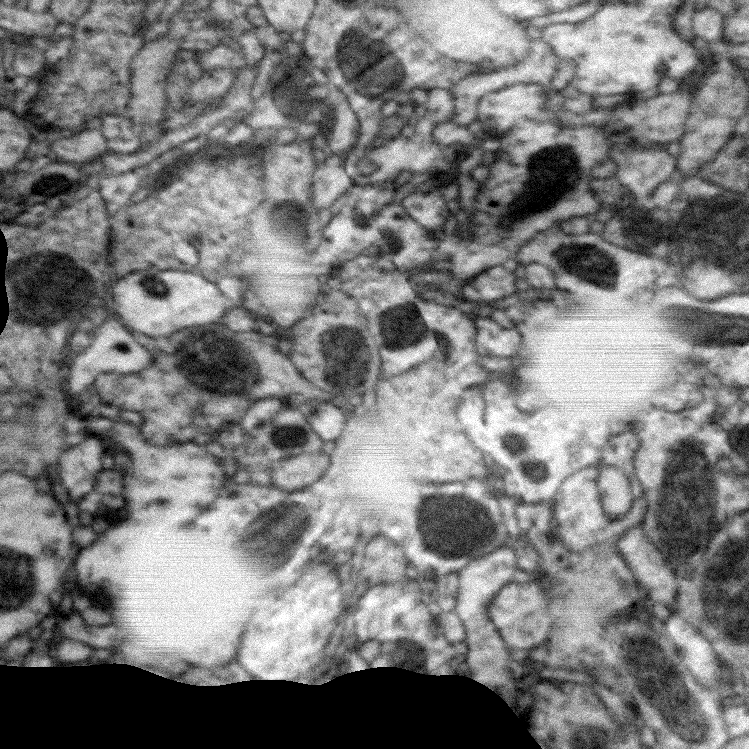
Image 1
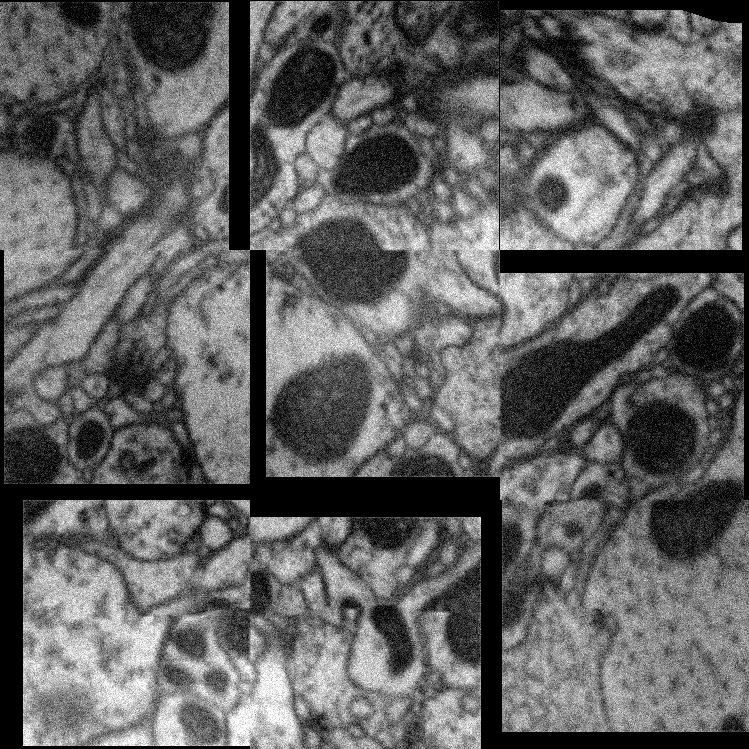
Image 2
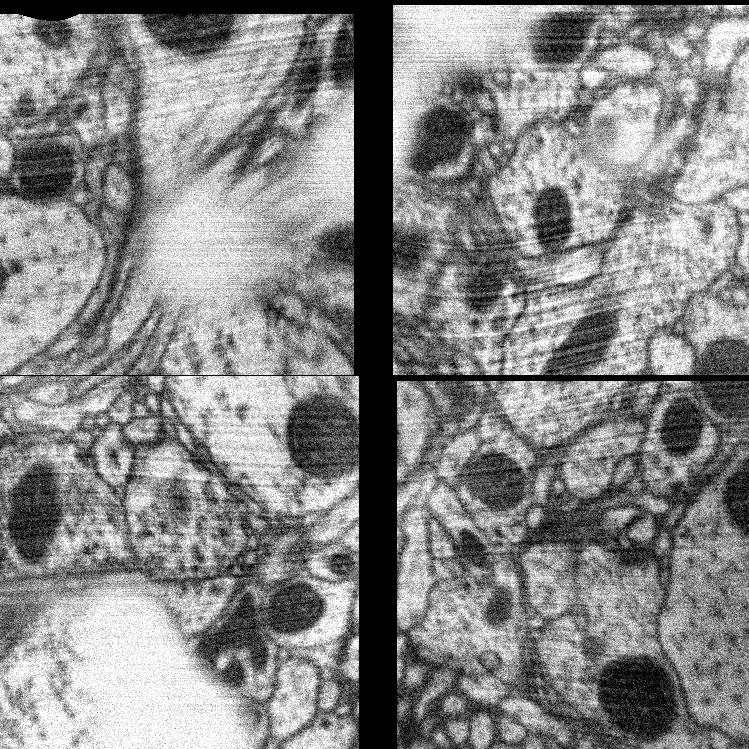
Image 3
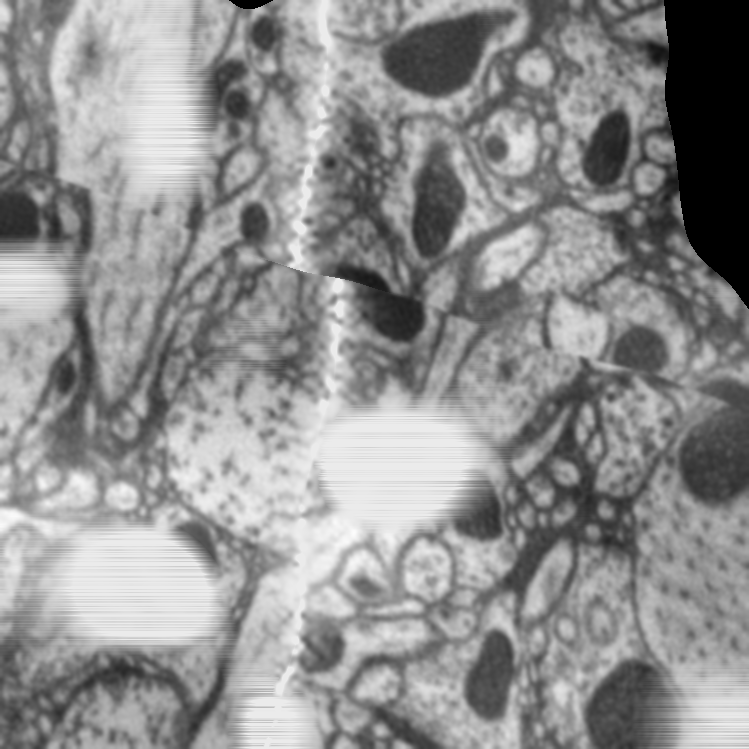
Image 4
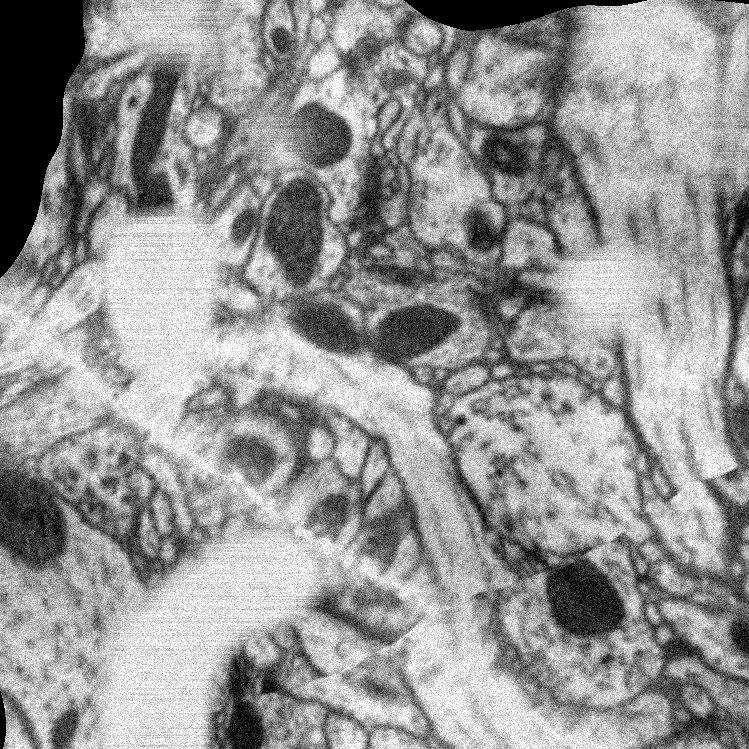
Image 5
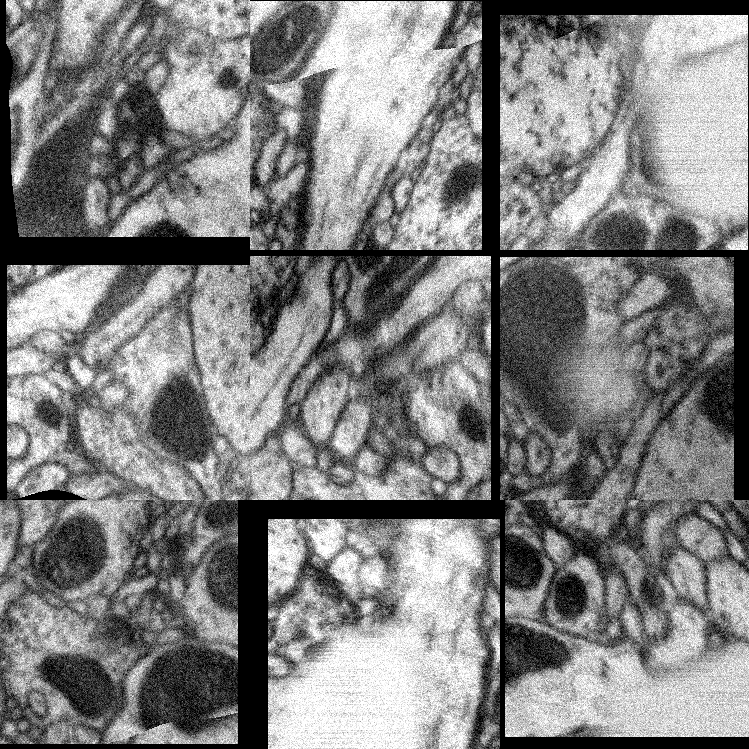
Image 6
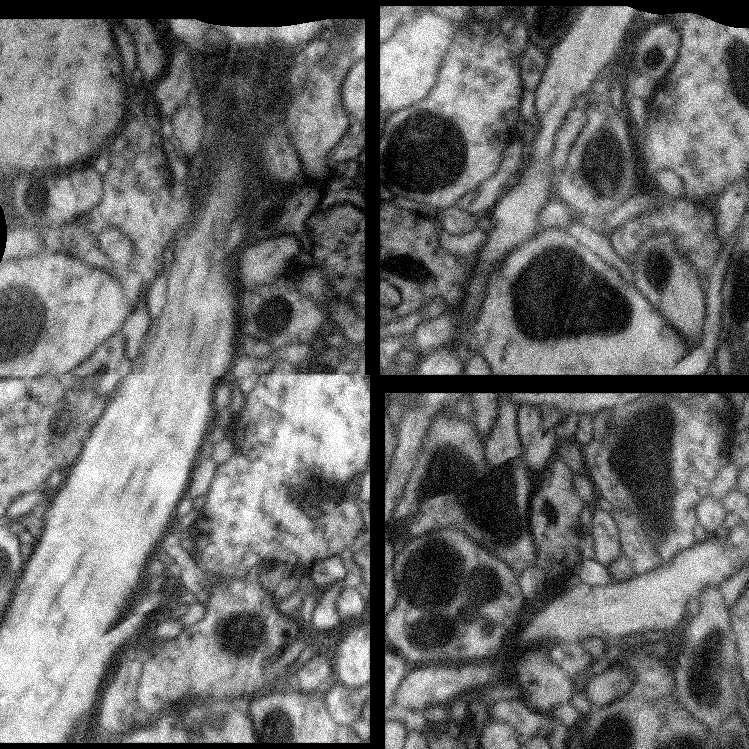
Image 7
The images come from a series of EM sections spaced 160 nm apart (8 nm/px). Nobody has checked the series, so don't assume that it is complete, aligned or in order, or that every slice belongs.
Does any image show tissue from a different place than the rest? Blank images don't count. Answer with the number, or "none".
1

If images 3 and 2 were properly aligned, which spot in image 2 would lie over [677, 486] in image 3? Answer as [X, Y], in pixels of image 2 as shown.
[602, 501]

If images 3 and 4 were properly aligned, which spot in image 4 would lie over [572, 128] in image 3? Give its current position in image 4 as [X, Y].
[464, 140]

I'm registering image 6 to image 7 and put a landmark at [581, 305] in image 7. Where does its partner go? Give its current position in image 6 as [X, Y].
[207, 682]

